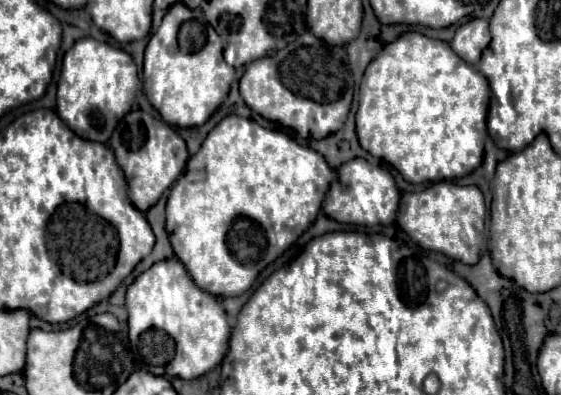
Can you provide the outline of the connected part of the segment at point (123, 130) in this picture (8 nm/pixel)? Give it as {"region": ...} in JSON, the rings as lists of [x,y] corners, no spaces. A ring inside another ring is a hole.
{"region":[[[133,109],[123,117],[123,121],[117,125],[115,133],[109,139],[109,147],[115,151],[117,163],[125,171],[125,177],[129,183],[129,199],[139,211],[147,211],[151,205],[159,201],[163,191],[169,189],[177,181],[177,177],[183,173],[189,153],[187,153],[185,141],[177,135],[177,131],[173,131],[163,123],[157,123],[145,111],[141,111],[141,121],[147,133],[147,139],[141,149],[139,149],[139,109]]]}

